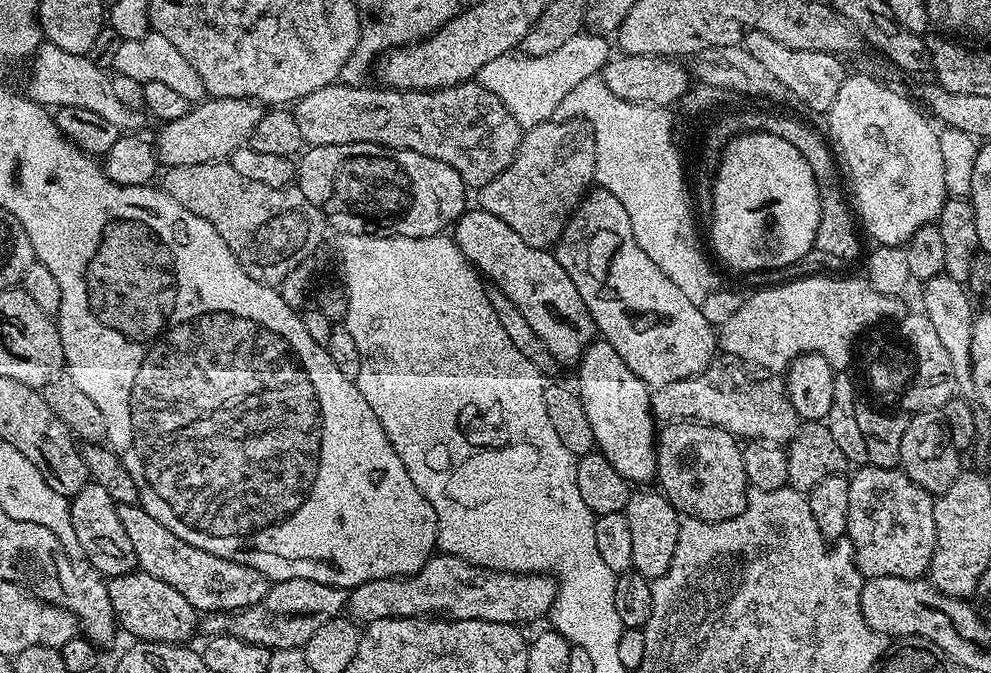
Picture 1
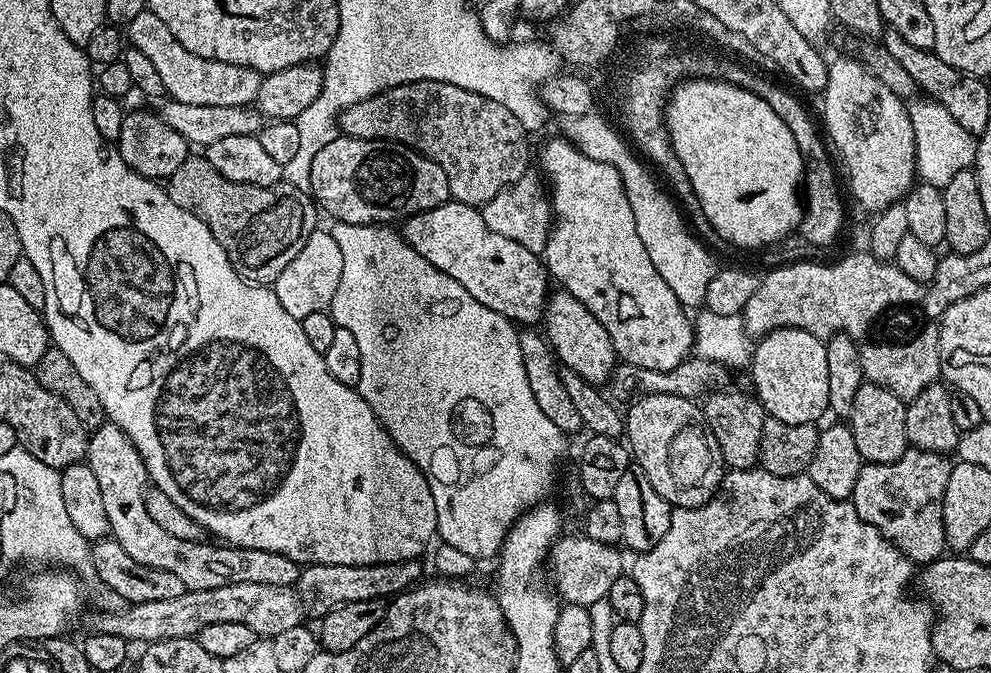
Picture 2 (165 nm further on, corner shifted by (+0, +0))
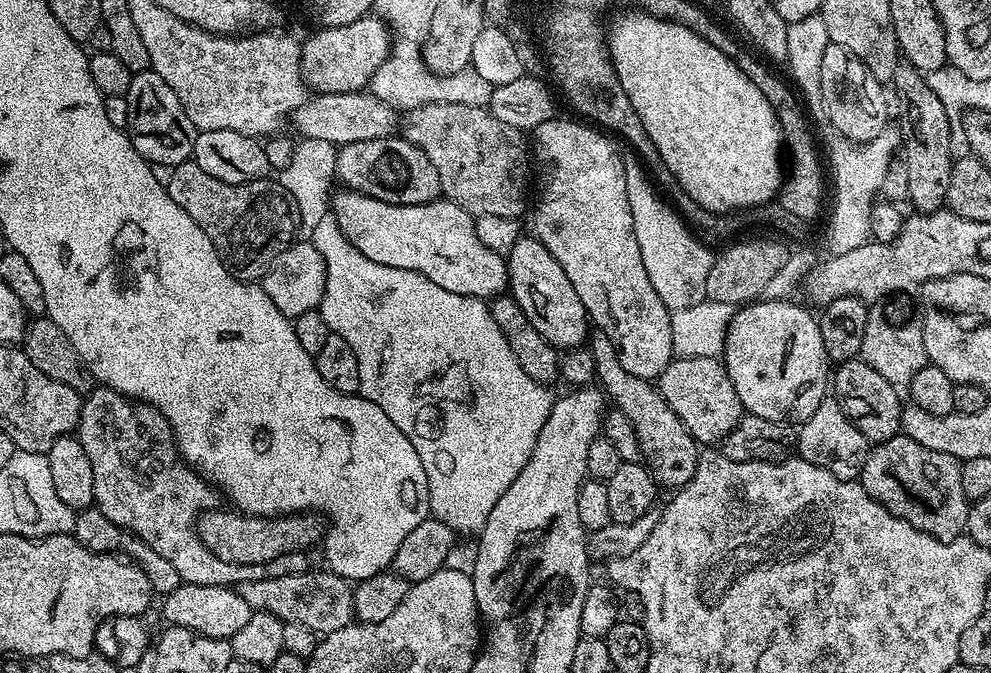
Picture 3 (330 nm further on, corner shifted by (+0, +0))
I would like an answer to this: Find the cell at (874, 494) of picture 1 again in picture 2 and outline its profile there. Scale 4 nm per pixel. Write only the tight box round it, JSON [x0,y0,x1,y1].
[852,447,951,565]

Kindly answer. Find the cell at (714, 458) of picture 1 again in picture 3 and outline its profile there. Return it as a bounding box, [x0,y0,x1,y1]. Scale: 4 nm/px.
[586,330,700,490]

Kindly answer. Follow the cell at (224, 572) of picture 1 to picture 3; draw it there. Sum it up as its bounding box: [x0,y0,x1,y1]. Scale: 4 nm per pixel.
[78,386,309,588]

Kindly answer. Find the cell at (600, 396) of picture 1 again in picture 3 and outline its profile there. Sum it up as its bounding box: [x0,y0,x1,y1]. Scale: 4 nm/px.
[507,234,590,350]

